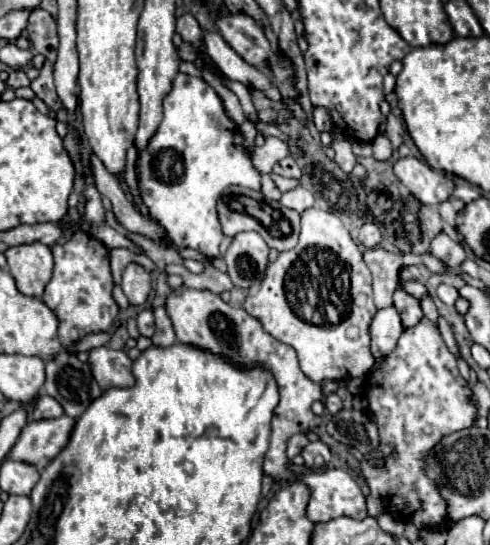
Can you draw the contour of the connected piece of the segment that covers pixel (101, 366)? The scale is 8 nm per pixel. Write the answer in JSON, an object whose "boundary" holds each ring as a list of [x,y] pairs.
{"boundary":[[[111,347],[91,349],[89,365],[101,389],[131,387],[135,383],[131,375],[131,359],[125,351],[115,351]]]}

